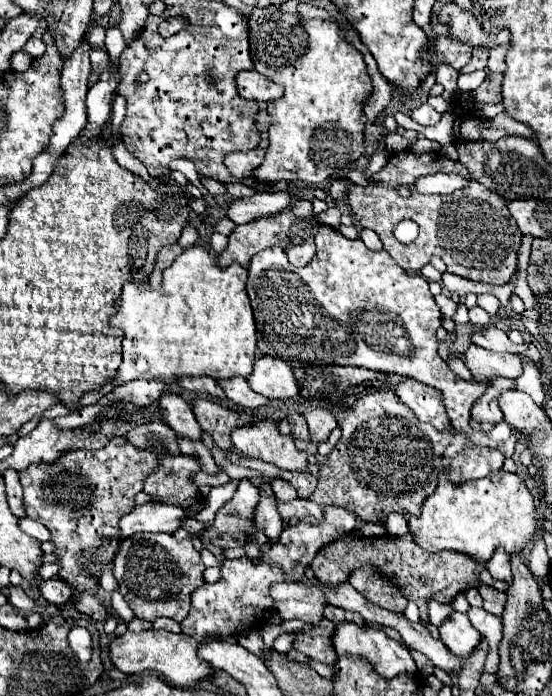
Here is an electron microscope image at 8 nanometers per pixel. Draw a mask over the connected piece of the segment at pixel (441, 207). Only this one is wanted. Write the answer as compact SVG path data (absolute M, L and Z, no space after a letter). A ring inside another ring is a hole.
M402 151L392 155L386 167L372 175L368 187L350 187L350 209L354 211L354 217L360 221L362 227L378 233L380 241L384 243L384 249L404 269L420 271L424 265L430 263L434 255L438 255L446 263L448 273L452 275L470 281L506 285L516 271L516 257L522 233L516 221L510 217L510 211L506 209L504 197L500 197L492 189L486 189L482 183L474 179L466 189L454 191L452 195L420 195L416 191L416 179L434 173L456 173L462 177L470 177L468 169L462 163L450 161L440 151L436 151L436 155L414 155ZM398 185L408 185L412 189L412 195L406 199L400 197L396 193ZM404 219L412 219L420 227L416 241L408 245L396 243L394 237L394 227Z

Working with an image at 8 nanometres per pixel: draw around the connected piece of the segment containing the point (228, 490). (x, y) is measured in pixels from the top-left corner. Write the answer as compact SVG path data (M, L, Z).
M230 481L230 483L226 483L226 485L212 487L212 491L210 491L208 497L206 497L206 509L204 509L204 513L198 513L198 515L196 515L198 521L208 521L208 523L212 523L216 511L218 511L222 505L226 505L226 501L230 501L230 497L234 495L236 487L238 487L238 481Z

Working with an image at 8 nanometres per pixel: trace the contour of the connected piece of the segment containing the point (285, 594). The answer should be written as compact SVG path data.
M276 583L270 589L270 595L282 619L302 619L312 625L322 621L324 607L328 605L326 595L318 589L318 585Z

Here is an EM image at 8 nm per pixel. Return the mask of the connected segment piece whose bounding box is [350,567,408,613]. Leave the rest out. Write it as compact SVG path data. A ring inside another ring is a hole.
M360 567L350 575L350 585L354 589L358 589L366 601L370 601L376 607L394 611L394 613L402 613L408 605L406 597L402 595L402 591L398 587L394 587L386 577L378 575L376 571L372 573L372 569Z

